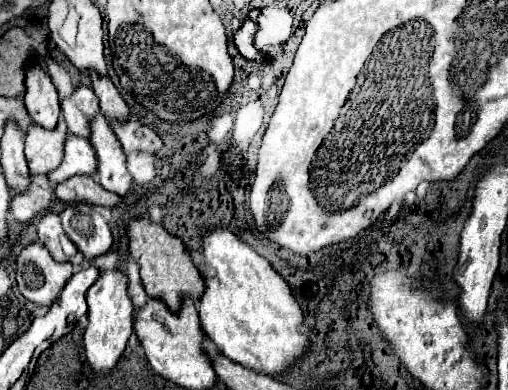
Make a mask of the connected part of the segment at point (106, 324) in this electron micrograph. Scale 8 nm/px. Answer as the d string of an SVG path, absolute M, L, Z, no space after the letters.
M115 268L115 270L101 270L97 282L87 290L89 326L85 330L85 350L87 350L87 360L95 372L109 372L117 364L133 332L135 308L127 294L127 288L129 288L127 274Z

